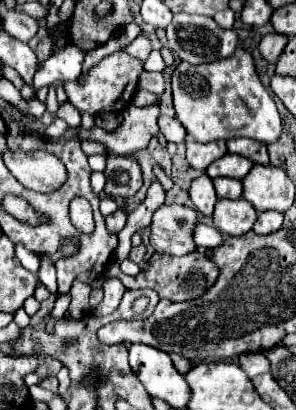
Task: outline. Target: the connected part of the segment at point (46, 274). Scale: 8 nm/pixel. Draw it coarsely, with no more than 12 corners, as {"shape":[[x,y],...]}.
{"shape":[[41,256],[39,280],[57,292],[53,262],[57,256]]}

